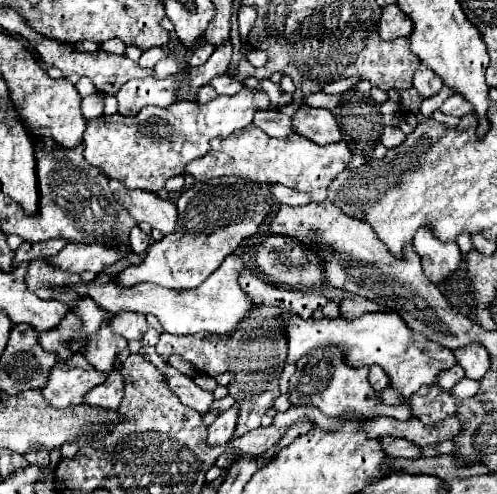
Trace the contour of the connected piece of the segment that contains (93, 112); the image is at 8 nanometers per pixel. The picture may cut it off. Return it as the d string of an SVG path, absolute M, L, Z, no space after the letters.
M97 92L97 94L91 94L87 98L83 98L81 102L81 112L87 120L91 118L97 118L103 114L103 96Z

